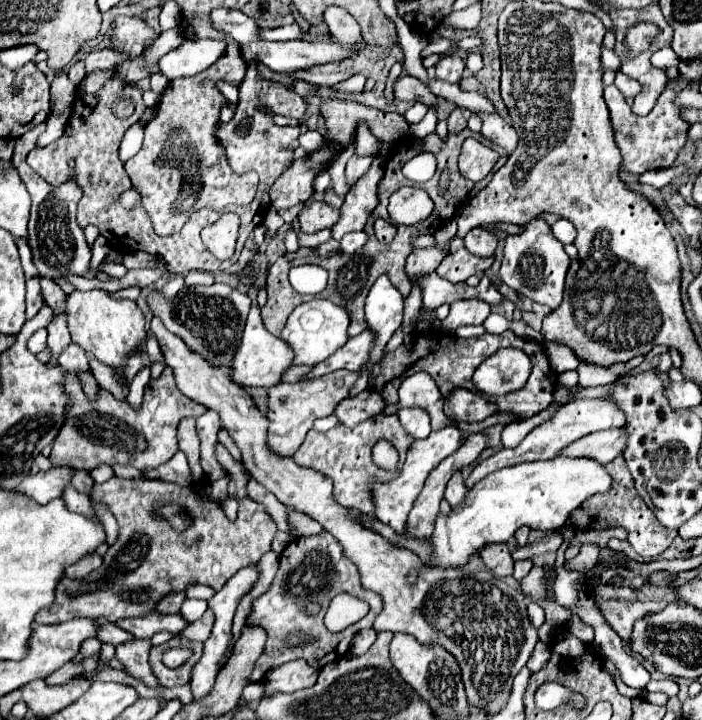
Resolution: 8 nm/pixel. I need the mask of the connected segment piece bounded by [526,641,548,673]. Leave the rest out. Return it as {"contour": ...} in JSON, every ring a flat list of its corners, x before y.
{"contour":[[538,641,532,655,530,655,530,659,528,659,528,663,526,663,526,667,530,667,530,671,536,673,542,667,542,663,546,661,546,657,548,657,548,643]]}

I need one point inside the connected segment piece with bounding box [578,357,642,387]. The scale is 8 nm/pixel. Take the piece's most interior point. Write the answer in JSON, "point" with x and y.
{"point":[590,375]}

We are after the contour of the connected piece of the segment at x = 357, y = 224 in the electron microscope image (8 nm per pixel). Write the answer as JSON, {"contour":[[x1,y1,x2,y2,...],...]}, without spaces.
{"contour":[[376,157,370,171,352,185,348,195,344,197,344,203,340,207,340,217,336,225,332,227,332,237,340,241,350,231,362,231,366,225,366,219,370,211,376,207,376,183,382,177,382,163,384,157]]}

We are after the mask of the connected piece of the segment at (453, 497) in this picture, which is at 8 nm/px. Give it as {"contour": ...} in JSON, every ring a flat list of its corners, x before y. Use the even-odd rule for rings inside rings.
{"contour":[[460,473,452,475,452,479,450,479,448,487,446,487,446,499,448,499,450,507,452,507,452,509,460,507,460,505,464,503,466,495,468,495,468,487,464,485,464,479,462,479,462,475,460,475]]}

